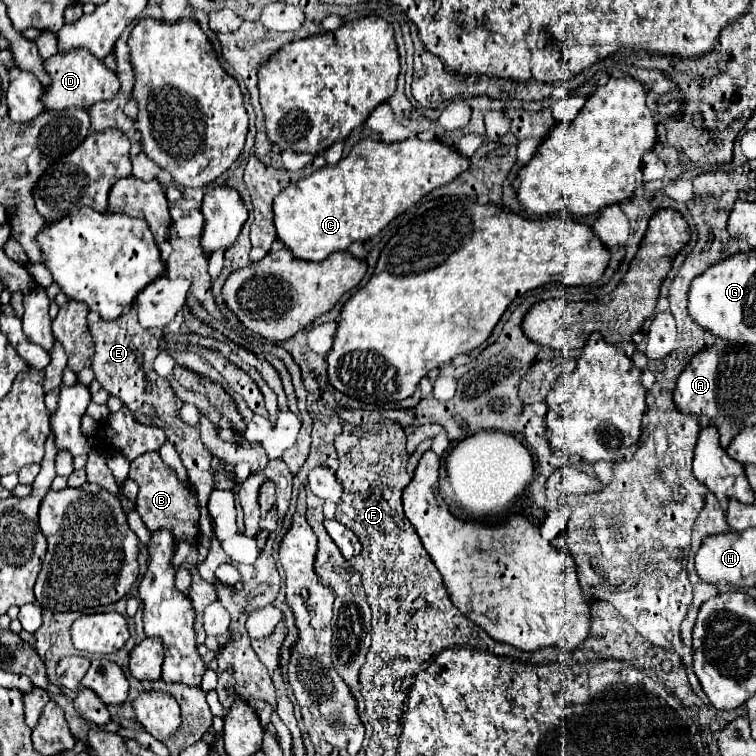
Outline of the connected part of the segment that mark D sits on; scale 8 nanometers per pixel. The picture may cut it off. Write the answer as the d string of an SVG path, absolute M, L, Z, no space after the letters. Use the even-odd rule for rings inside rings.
M76 49L70 53L56 53L44 61L44 69L50 75L50 85L44 89L44 95L42 95L46 109L54 109L54 111L68 109L68 107L88 109L98 101L112 99L120 89L120 81L116 73L108 71L104 67L104 61L96 59L90 51L84 51L84 49Z

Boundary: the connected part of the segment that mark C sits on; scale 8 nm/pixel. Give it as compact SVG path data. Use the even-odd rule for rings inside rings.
M408 137L402 143L364 139L334 167L326 165L274 199L274 227L278 239L296 259L322 261L332 251L344 251L354 241L378 235L394 217L410 209L432 189L452 181L468 169L468 159L442 141Z

